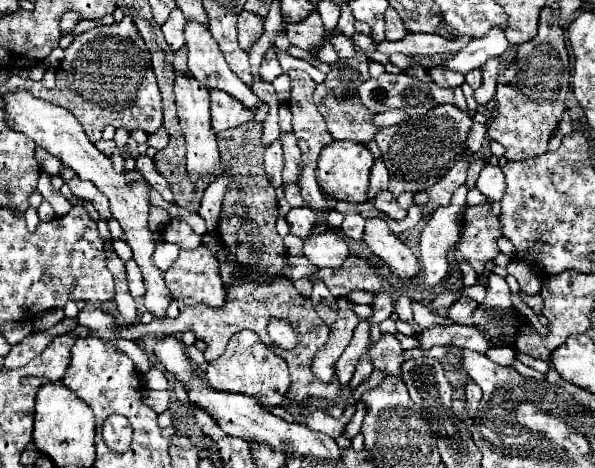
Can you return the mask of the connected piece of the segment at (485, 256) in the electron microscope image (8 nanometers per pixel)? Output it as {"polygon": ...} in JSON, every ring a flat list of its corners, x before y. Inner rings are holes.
{"polygon":[[491,203,467,207,463,215,463,231,455,251,463,255,463,259,477,271,483,273,485,263,493,261,499,255,497,237,501,237,499,217,493,215]]}

